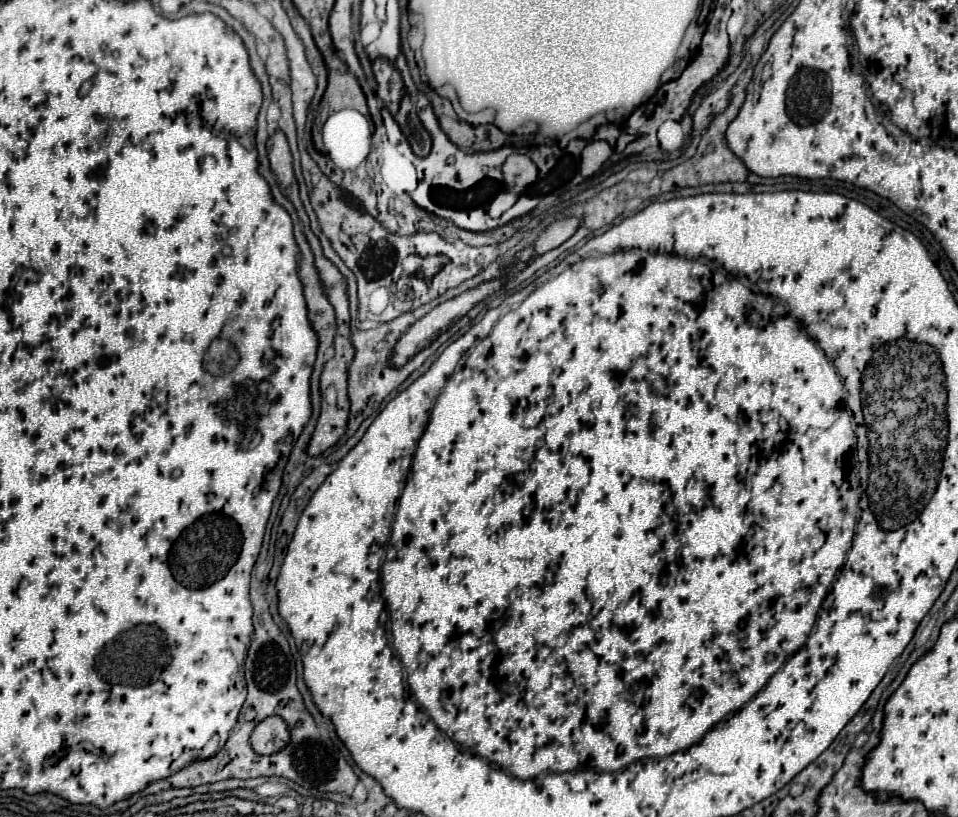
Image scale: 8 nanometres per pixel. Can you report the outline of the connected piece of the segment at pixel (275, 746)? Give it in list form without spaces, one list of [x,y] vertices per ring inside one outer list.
[[[280,716],[262,720],[252,732],[252,748],[256,754],[276,754],[290,742],[290,732]]]

